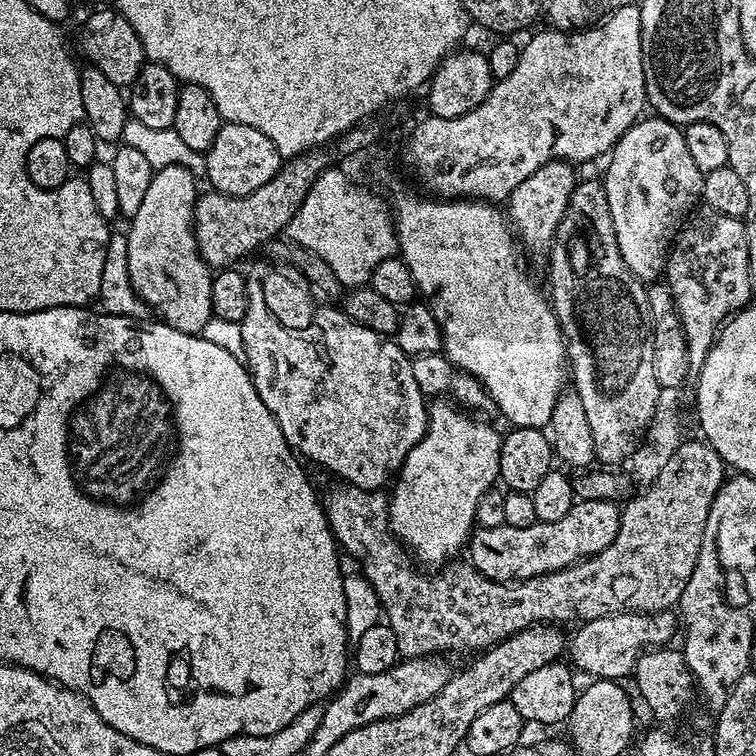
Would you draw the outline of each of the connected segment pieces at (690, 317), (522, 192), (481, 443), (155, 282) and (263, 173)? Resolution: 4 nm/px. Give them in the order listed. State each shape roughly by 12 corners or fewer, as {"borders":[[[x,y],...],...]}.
{"borders":[[[707,206],[672,241],[664,276],[699,370],[749,307],[743,219]],[[549,160],[507,198],[519,243],[547,253],[578,183]],[[444,398],[397,472],[389,527],[421,564],[467,545],[501,433]],[[153,171],[126,235],[130,282],[174,330],[213,317],[197,177]],[[224,122],[203,153],[227,196],[266,186],[282,163],[262,130]]]}

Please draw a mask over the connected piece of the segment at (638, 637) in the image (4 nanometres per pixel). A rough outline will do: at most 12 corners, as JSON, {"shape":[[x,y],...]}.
{"shape":[[619,612],[585,620],[566,652],[597,680],[631,677],[678,636],[678,616]]}

